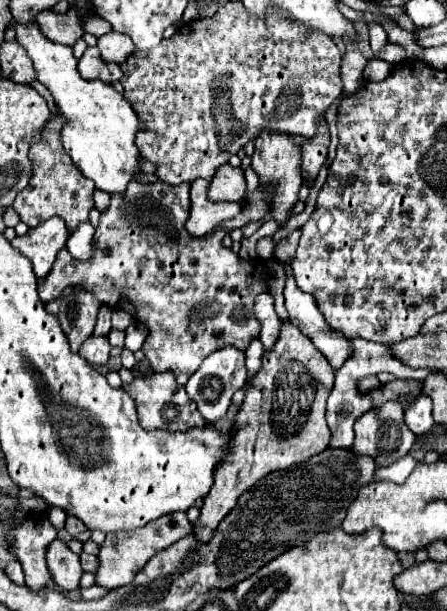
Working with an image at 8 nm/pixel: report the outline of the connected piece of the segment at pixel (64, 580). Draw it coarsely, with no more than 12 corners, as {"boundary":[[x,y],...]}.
{"boundary":[[61,539],[49,545],[47,565],[55,585],[79,589],[79,555]]}

